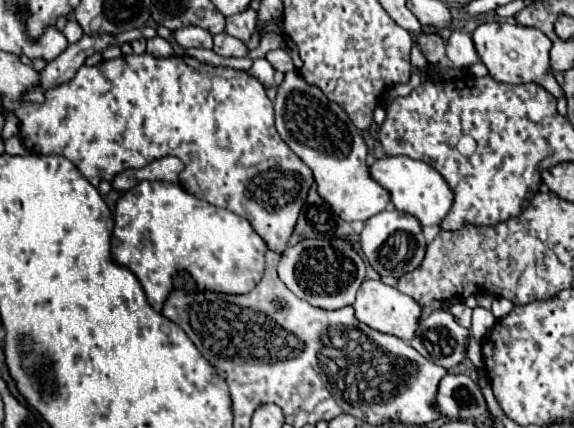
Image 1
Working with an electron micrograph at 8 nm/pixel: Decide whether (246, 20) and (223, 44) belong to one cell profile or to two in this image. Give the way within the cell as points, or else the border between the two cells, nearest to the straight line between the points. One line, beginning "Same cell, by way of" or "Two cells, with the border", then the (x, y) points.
Two cells, with the border (225, 32), (229, 35), (232, 35), (233, 37), (236, 37), (237, 39), (240, 39), (246, 44)

